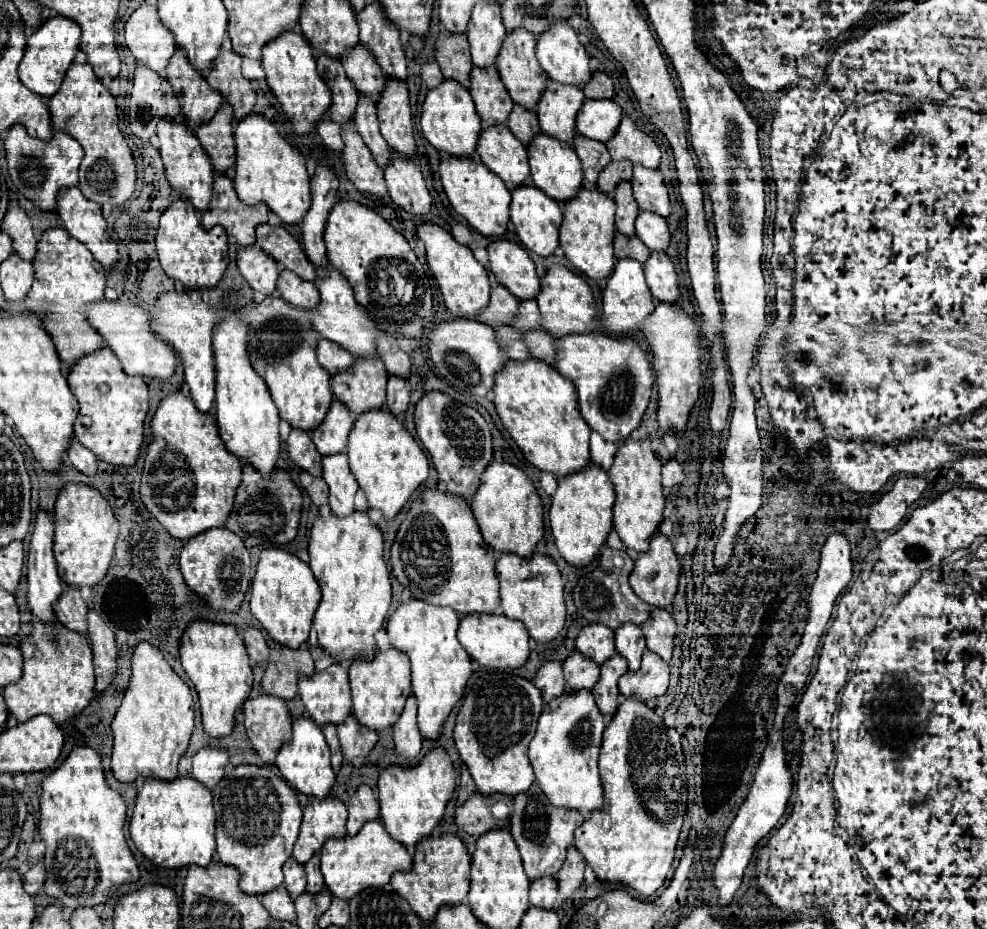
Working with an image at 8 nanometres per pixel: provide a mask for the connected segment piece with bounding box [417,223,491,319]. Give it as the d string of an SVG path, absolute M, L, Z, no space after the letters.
M431 223L419 225L417 235L425 243L427 263L431 267L435 279L439 281L439 287L441 287L441 293L443 293L449 313L455 317L475 319L479 315L479 311L485 309L485 305L489 305L491 285L489 285L489 277L487 277L485 267L473 257L469 247L459 245L447 231L443 231L437 225L431 225Z

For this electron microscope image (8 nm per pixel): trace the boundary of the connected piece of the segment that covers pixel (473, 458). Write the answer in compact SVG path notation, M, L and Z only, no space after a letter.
M425 393L423 399L415 407L415 425L417 425L417 437L421 439L425 451L431 455L431 461L433 461L437 473L439 473L439 481L445 483L447 493L459 495L463 499L471 499L473 493L477 491L481 473L493 461L491 431L489 431L485 419L475 409L453 401L449 395L443 395L443 393Z

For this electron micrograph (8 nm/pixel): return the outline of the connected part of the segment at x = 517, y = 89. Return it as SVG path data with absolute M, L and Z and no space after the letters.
M515 29L513 33L507 33L507 39L497 57L497 71L499 71L499 77L501 77L509 97L513 99L513 103L521 105L525 109L535 109L535 105L541 99L543 89L547 85L547 77L535 57L535 37L527 29Z

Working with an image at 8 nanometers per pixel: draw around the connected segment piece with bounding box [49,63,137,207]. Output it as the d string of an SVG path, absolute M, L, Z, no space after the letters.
M73 63L69 67L59 93L49 99L49 111L53 129L77 139L85 151L79 167L79 189L83 191L83 195L99 205L123 205L135 191L135 159L117 125L119 115L115 97L95 77L93 69L87 63Z

